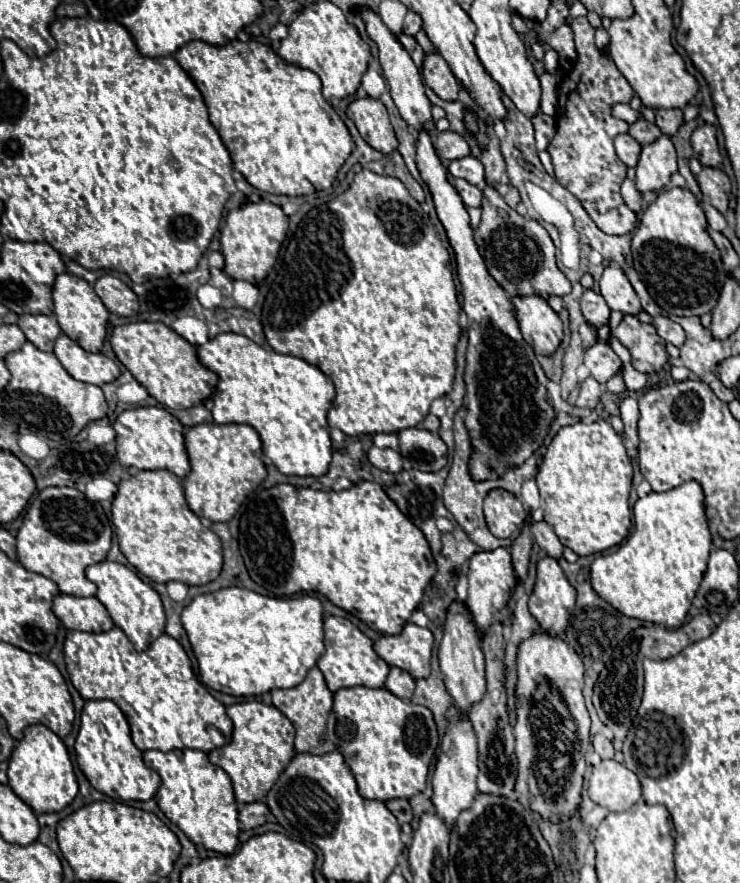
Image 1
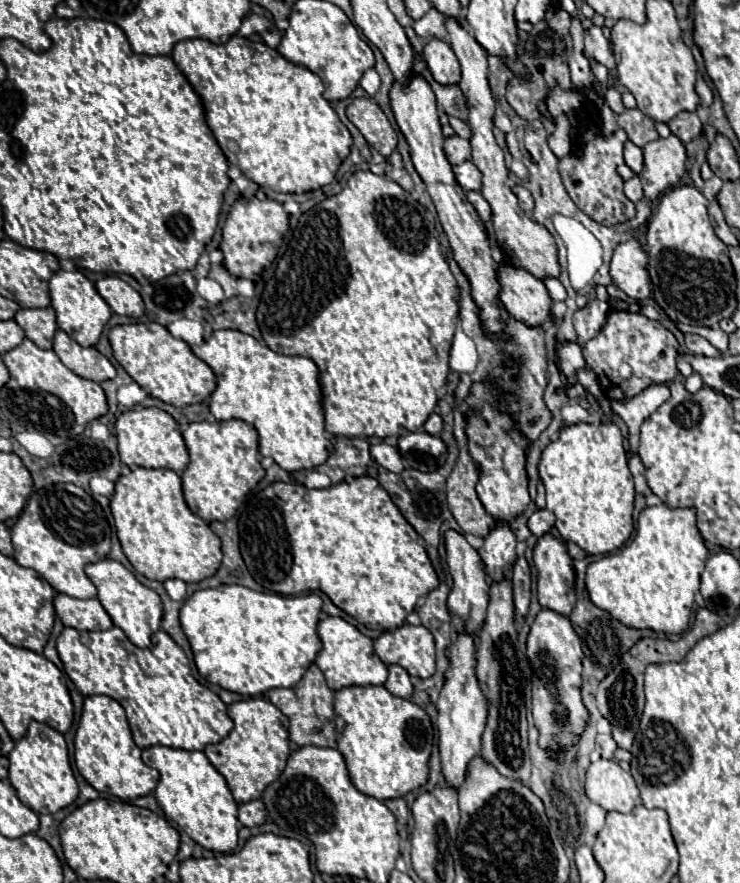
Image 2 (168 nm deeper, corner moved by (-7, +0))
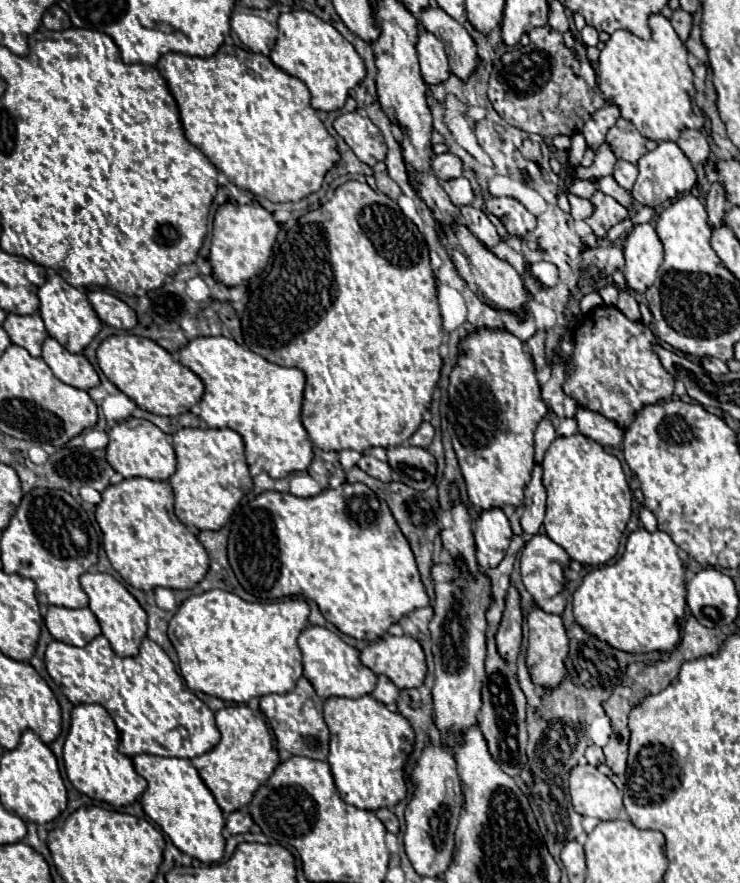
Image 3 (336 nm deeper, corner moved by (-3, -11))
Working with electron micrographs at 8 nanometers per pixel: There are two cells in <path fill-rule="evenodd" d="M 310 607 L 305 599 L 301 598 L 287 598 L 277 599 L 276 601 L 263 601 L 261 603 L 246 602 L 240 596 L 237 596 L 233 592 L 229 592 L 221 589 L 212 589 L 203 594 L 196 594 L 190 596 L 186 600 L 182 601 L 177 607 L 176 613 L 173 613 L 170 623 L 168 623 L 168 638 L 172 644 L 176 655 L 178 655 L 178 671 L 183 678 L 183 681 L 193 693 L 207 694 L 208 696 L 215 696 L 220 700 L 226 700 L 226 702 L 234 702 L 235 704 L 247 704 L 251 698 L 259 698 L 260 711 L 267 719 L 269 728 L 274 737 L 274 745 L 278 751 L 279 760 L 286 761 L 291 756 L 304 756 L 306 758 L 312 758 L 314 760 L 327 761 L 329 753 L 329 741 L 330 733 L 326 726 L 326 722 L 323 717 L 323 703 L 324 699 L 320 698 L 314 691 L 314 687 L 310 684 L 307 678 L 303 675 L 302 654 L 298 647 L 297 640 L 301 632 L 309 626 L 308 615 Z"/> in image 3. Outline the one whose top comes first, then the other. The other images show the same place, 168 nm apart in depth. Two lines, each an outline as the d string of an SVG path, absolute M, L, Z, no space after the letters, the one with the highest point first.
M212 589L182 601L168 623L168 638L176 655L178 671L193 693L215 696L226 702L247 704L251 698L268 694L286 694L303 676L302 654L297 640L309 626L310 607L305 599L287 598L261 603L246 602L233 592Z
M300 677L296 686L286 694L268 694L259 698L260 711L267 719L274 737L274 745L279 760L286 761L291 756L304 756L314 760L327 761L330 733L323 717L324 699L314 691L307 678Z

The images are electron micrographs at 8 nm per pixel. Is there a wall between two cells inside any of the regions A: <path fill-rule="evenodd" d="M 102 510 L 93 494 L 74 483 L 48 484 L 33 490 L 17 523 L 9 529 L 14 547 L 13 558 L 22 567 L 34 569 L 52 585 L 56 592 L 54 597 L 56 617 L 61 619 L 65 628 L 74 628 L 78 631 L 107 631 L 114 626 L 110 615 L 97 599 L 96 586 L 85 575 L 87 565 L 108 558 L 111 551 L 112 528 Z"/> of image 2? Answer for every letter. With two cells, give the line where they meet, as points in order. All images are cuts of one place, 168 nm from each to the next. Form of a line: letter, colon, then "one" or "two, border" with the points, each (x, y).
A: two, border (56, 593), (64, 592), (77, 598), (96, 598)

